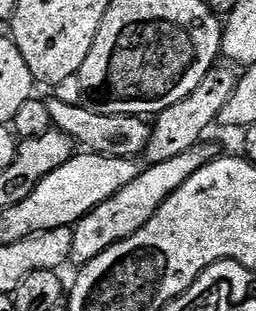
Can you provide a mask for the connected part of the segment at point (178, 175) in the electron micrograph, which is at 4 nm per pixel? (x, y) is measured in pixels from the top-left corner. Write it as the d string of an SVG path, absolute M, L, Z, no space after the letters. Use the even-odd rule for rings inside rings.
M197 145L186 149L186 153L178 153L178 157L170 157L170 161L145 166L141 170L140 176L134 181L130 181L130 185L126 185L121 191L114 193L114 197L110 197L110 201L102 201L102 205L98 205L89 215L79 219L72 227L74 245L72 246L71 262L83 265L94 261L94 257L98 257L118 241L138 233L138 229L142 229L142 225L146 225L146 221L150 221L150 217L154 217L154 213L158 213L161 205L179 187L186 185L186 181L190 181L190 177L194 177L194 173L198 173L198 169L202 169L210 160L217 158L218 151L204 146Z

